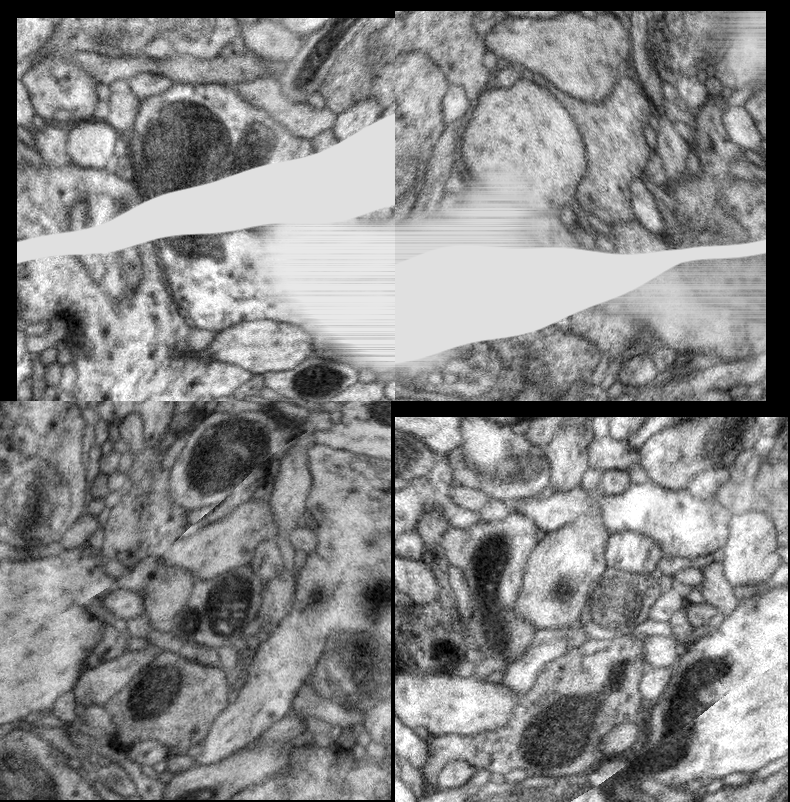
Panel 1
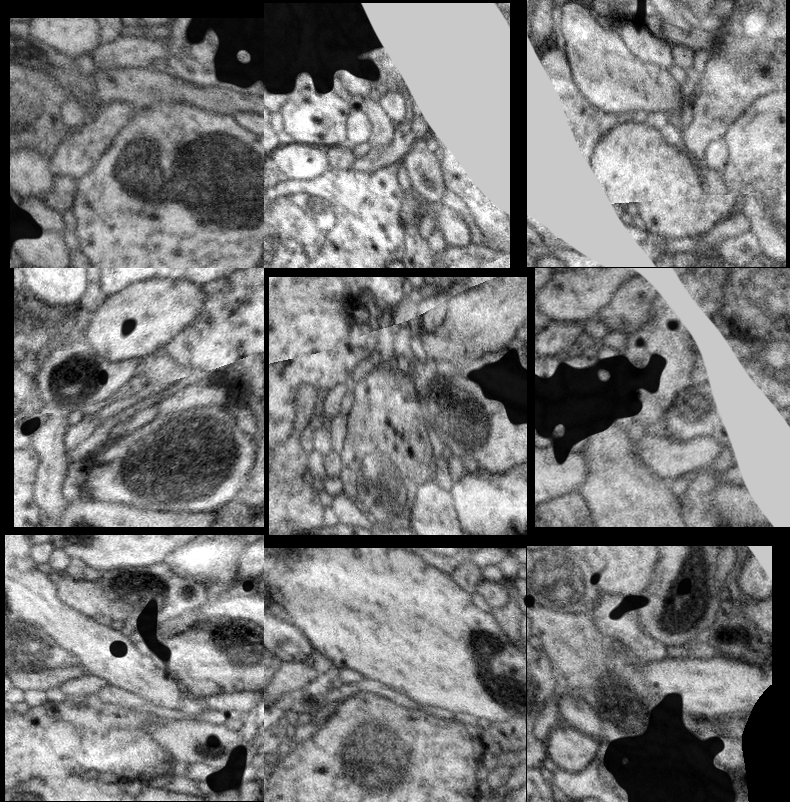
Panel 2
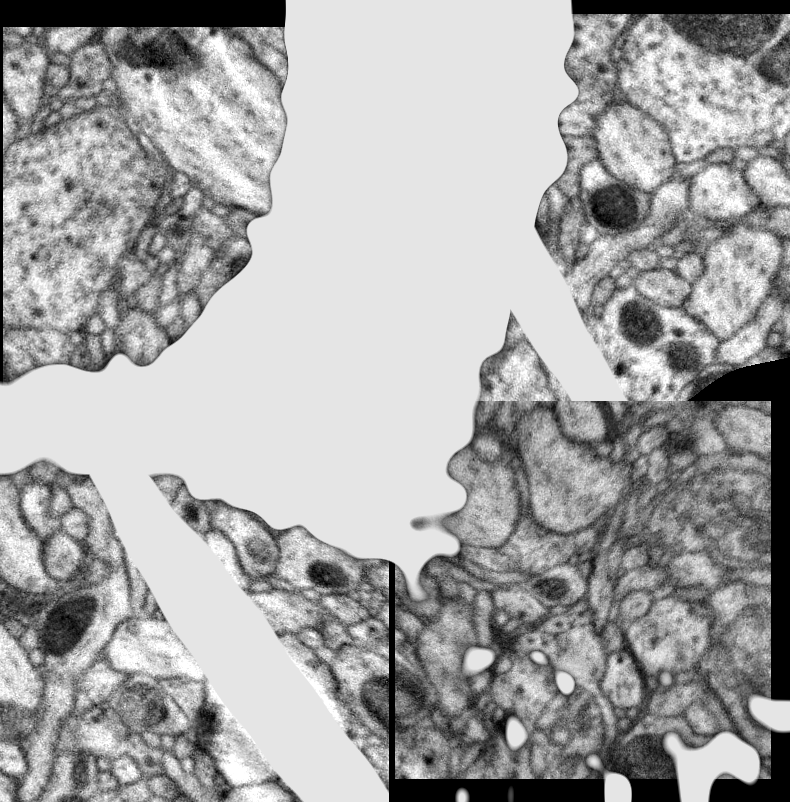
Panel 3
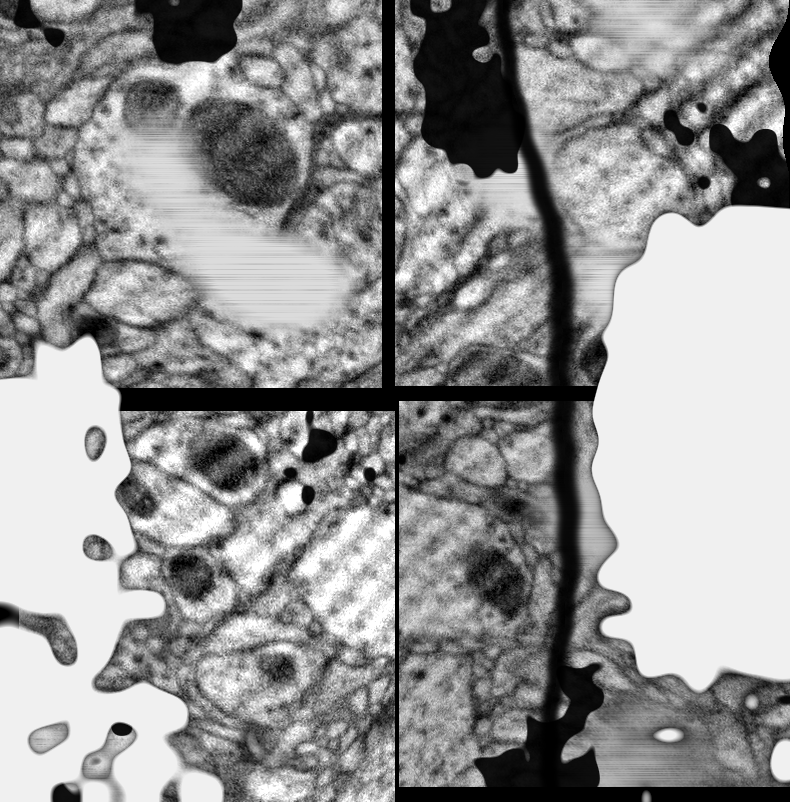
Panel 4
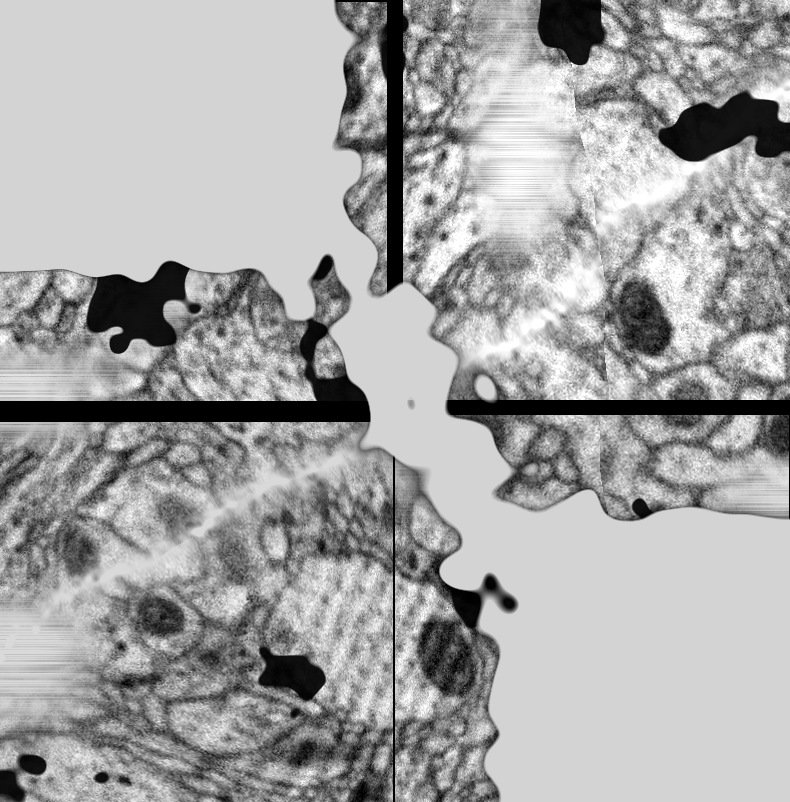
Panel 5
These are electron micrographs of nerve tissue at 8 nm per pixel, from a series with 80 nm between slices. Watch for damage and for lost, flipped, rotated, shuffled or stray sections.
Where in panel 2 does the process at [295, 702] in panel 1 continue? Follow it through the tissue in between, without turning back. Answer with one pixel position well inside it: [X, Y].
[52, 678]

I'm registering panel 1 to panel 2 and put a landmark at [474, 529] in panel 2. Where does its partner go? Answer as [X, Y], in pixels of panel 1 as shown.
[711, 552]

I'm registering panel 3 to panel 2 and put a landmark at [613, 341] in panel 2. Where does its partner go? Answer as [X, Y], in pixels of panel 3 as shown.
[361, 587]

